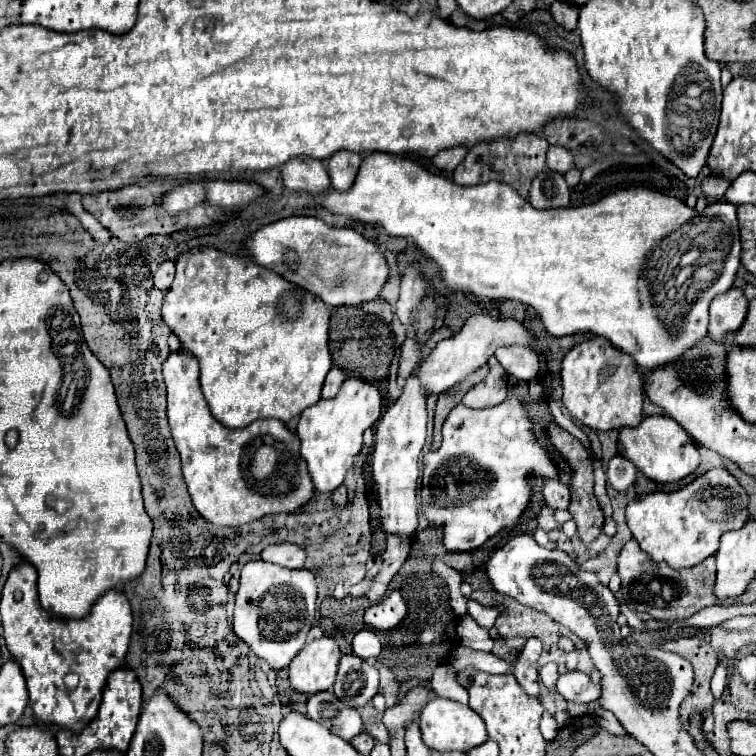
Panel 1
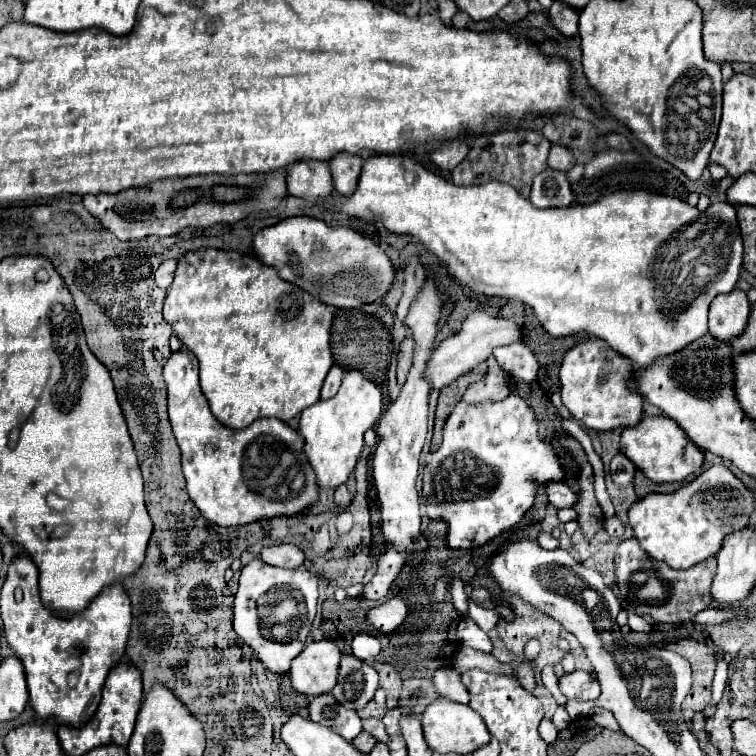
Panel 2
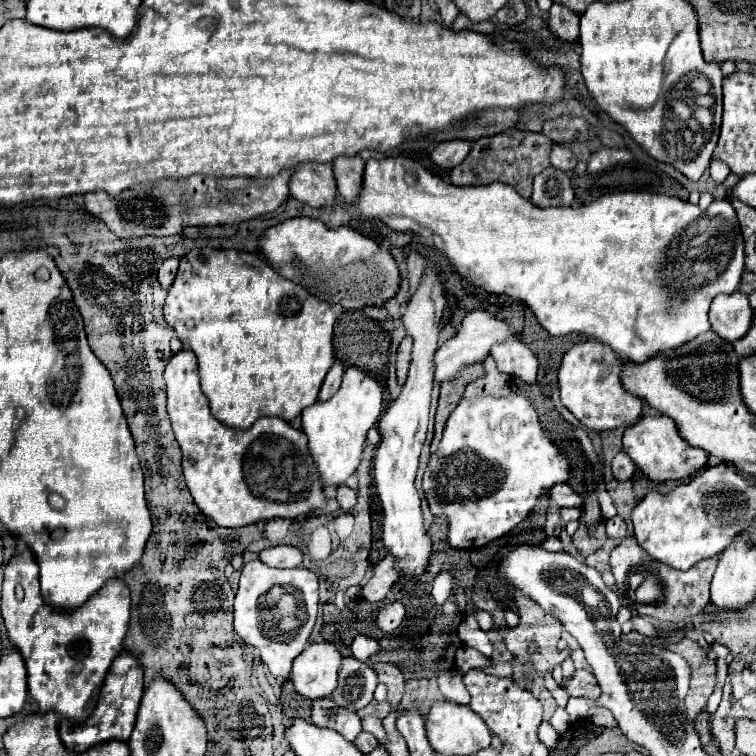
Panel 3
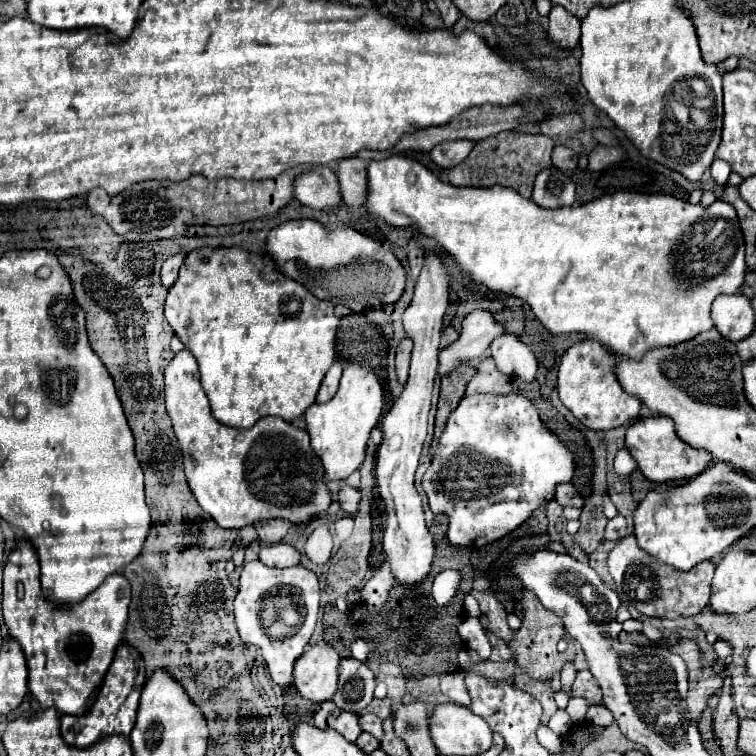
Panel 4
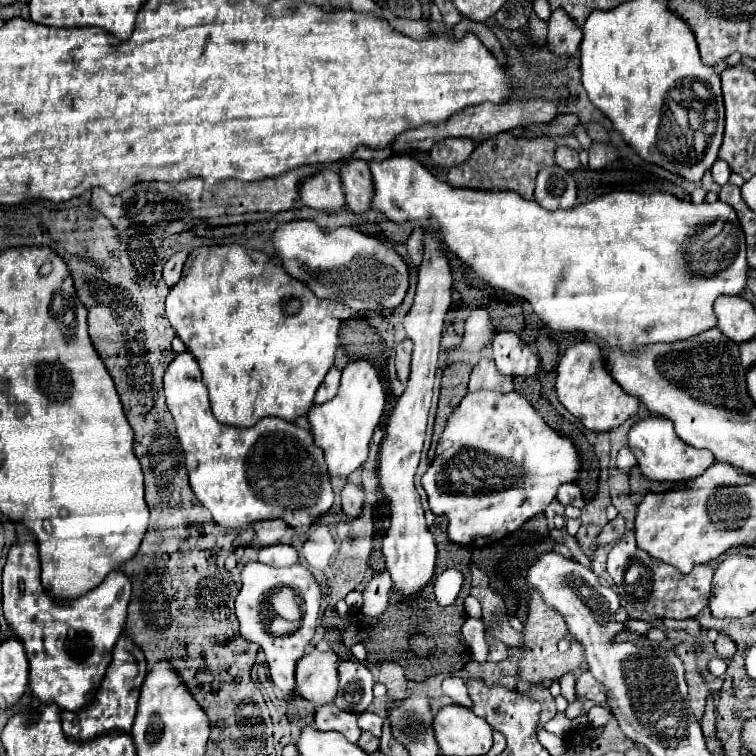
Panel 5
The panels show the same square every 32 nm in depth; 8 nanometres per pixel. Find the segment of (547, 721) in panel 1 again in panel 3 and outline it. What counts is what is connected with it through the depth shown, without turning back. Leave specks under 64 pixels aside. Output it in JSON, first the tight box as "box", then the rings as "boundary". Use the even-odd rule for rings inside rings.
{"box":[538,722,558,748],"boundary":[[[542,722],[540,728],[538,728],[538,738],[540,738],[548,748],[554,748],[554,746],[556,746],[556,740],[558,740],[558,732],[556,732],[548,722]]]}

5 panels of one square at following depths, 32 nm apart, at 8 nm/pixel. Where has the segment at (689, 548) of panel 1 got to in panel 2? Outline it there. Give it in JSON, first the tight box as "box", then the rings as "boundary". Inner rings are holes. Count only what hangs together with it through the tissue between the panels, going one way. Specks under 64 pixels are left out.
{"box":[628,466,754,568],"boundary":[[[714,466],[672,494],[652,492],[634,502],[628,522],[640,548],[654,560],[666,562],[670,568],[690,568],[714,556],[726,534],[748,526],[752,502],[754,494],[726,466]]]}

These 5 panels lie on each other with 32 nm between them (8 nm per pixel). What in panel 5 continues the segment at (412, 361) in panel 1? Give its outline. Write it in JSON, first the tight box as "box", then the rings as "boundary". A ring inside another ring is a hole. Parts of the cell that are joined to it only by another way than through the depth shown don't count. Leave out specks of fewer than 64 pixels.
{"box":[396,340,412,384],"boundary":[[[402,340],[396,346],[396,372],[398,372],[398,380],[402,384],[408,382],[408,374],[410,374],[410,354],[412,354],[412,340]]]}

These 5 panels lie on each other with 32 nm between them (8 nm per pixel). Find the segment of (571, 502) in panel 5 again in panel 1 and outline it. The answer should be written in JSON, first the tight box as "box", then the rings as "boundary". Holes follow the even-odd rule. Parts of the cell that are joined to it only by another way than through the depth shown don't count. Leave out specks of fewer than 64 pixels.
{"box":[542,478,570,510],"boundary":[[[548,478],[544,482],[544,488],[542,488],[542,496],[544,496],[544,504],[552,510],[564,510],[568,508],[568,502],[570,502],[570,490],[566,484],[558,482],[556,478]]]}

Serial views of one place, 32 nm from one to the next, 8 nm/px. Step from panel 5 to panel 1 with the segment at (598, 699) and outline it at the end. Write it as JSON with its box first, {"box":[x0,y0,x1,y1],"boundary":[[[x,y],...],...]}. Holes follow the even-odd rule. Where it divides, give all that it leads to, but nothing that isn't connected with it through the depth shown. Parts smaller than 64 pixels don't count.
{"box":[556,670,600,704],"boundary":[[[578,670],[562,674],[556,682],[556,690],[566,702],[574,702],[574,704],[588,704],[600,698],[600,688],[590,682],[588,674]]]}

